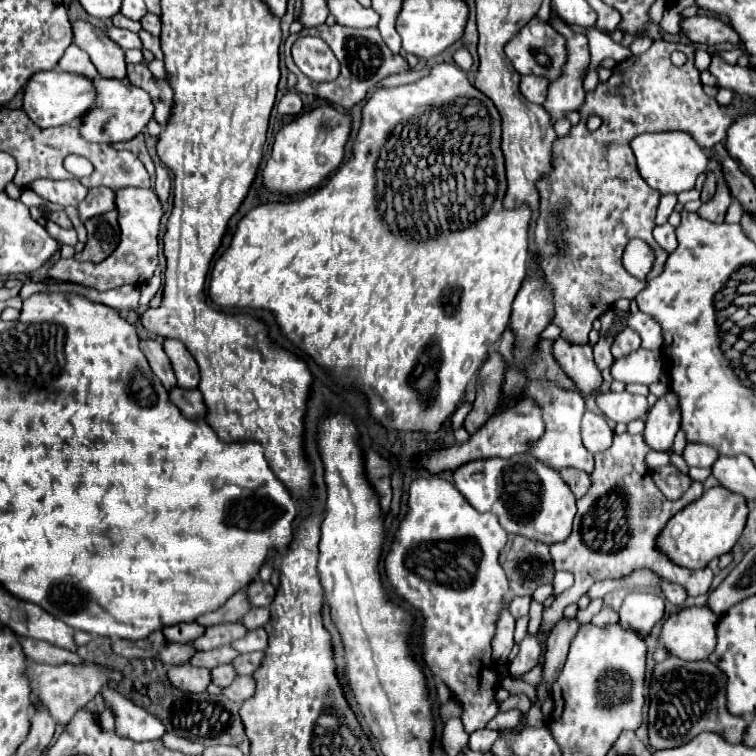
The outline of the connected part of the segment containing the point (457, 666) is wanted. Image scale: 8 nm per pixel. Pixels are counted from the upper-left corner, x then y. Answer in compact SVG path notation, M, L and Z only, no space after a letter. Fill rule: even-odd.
M440 476L416 478L410 486L408 514L400 522L400 530L386 556L386 574L396 592L424 614L424 660L428 668L446 682L462 708L462 724L468 734L486 728L500 712L496 700L498 674L492 658L492 638L496 636L496 620L502 612L504 596L508 594L508 578L498 564L498 554L506 546L504 534L494 514L482 514L468 504L456 486Z

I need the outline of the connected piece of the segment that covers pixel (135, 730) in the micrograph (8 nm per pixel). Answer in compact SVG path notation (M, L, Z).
M104 688L102 694L116 716L116 732L120 736L128 736L136 742L158 740L164 736L166 728L160 718L156 718L148 710L132 704L128 698L116 694L110 688Z

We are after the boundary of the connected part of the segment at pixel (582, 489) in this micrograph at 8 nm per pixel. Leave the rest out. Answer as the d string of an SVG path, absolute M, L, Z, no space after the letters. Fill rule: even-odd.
M570 468L568 470L560 470L560 476L566 480L566 484L570 486L570 490L574 492L576 498L584 496L588 492L588 488L590 488L588 474L584 474L580 470L570 470Z

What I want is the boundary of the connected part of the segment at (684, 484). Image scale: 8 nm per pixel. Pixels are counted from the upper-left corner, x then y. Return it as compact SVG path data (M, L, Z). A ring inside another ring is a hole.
M672 464L654 470L652 480L668 500L678 500L690 488L690 482L692 482L690 476L678 472Z

